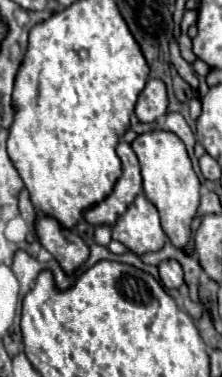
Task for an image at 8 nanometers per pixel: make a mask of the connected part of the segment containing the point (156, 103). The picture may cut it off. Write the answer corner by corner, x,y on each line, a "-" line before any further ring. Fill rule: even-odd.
150,79
138,97
136,117
142,123
156,123
166,115
166,107
168,107
168,97
164,81

